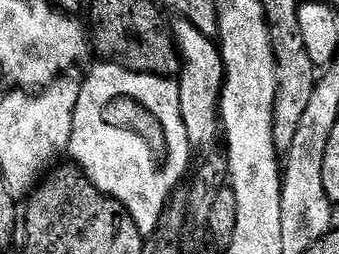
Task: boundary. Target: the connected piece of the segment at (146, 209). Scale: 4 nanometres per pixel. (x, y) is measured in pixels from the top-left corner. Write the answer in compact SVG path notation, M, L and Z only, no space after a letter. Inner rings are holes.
M100 61L97 62L97 64L97 67L92 71L92 76L90 76L86 81L83 80L80 89L80 106L76 112L76 124L72 130L72 140L68 142L67 154L69 156L72 155L71 162L75 164L75 166L79 167L81 171L83 171L84 176L87 177L88 180L90 180L101 193L104 195L109 195L109 197L112 199L116 199L128 210L130 217L134 217L134 221L138 225L138 229L143 235L146 237L152 237L157 234L158 231L156 230L158 230L160 227L160 218L162 218L164 215L164 206L166 206L167 203L170 203L170 200L173 198L173 195L166 191L166 189L168 189L168 187L179 188L181 184L185 182L186 176L190 171L190 166L188 167L188 158L190 158L191 155L194 155L194 148L188 144L188 138L186 137L186 125L180 116L180 84L175 78L172 77L165 77L162 75L137 75L128 71L124 67L119 67L117 63ZM126 103L130 103L130 105L140 105L142 109L150 109L151 111L157 112L159 114L160 120L162 121L162 143L166 145L168 157L172 157L172 173L168 173L168 171L170 171L170 163L168 163L168 165L162 165L160 155L157 151L154 151L154 143L148 143L148 137L146 137L146 143L141 143L139 137L134 137L134 133L126 131L126 129L128 129L128 123L124 123L124 121L122 121L122 111L120 111L120 109L122 109L122 105L126 105ZM98 107L104 107L104 109L116 109L116 111L118 111L118 113L116 113L116 115L110 119L110 127L106 127L102 121L98 121Z

